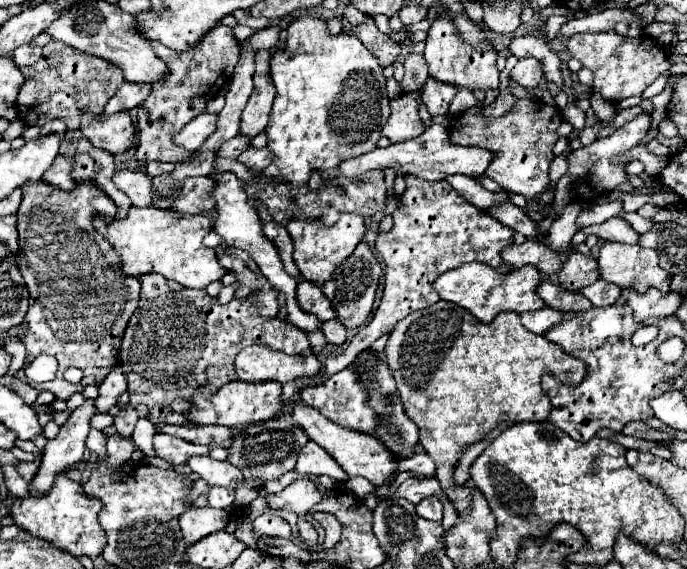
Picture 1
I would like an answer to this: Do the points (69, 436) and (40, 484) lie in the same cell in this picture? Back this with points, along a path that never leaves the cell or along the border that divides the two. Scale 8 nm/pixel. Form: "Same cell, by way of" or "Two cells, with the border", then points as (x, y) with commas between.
Same cell, by way of (52, 460)

